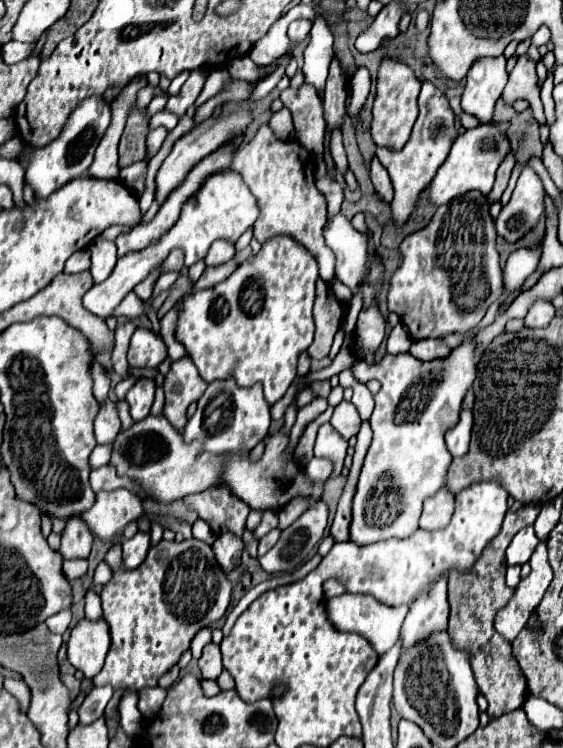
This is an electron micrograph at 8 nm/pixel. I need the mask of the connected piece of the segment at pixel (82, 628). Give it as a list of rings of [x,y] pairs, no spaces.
[[[83,617],[71,631],[67,641],[69,663],[83,671],[87,679],[101,671],[105,655],[109,651],[109,625],[105,619],[91,621]]]

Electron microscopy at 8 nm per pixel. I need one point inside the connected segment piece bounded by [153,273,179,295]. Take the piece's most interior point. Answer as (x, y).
(166, 280)

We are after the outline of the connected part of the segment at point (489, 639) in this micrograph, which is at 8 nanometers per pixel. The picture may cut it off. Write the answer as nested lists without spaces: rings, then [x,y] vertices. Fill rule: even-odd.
[[[525,505],[519,511],[509,511],[505,515],[501,533],[495,537],[495,541],[491,541],[491,545],[487,545],[483,557],[479,557],[479,561],[475,563],[475,569],[471,569],[471,573],[451,573],[449,575],[451,617],[449,617],[447,633],[449,633],[455,649],[469,653],[469,661],[471,661],[471,669],[477,679],[479,693],[489,701],[487,715],[491,719],[521,707],[527,699],[525,675],[521,673],[517,661],[511,655],[511,645],[495,631],[493,619],[495,619],[497,611],[501,607],[505,607],[507,601],[517,591],[505,583],[505,567],[501,565],[501,561],[505,557],[505,549],[519,529],[533,525],[535,517],[539,515],[539,509],[541,509],[539,505]]]

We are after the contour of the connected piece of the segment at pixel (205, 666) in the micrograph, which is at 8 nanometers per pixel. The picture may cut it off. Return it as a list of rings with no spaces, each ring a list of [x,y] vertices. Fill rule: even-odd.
[[[213,641],[207,643],[203,647],[201,659],[199,659],[199,667],[203,673],[203,679],[217,679],[223,671],[223,661],[221,661],[221,651],[219,645],[215,645]]]

